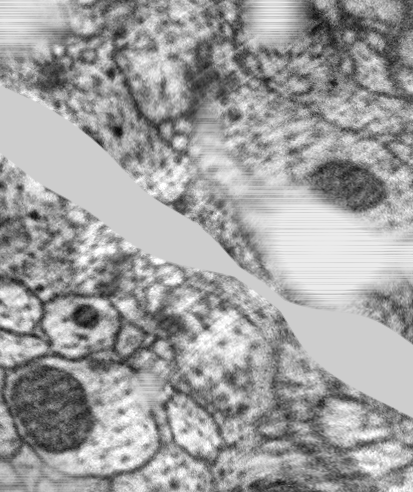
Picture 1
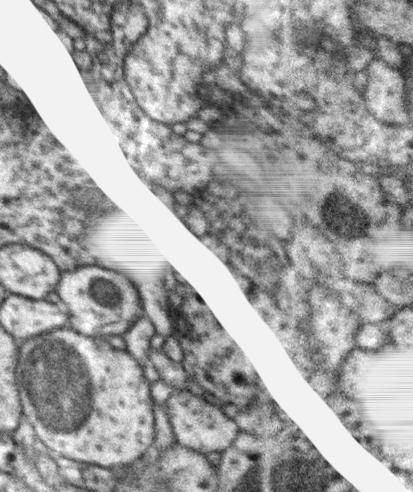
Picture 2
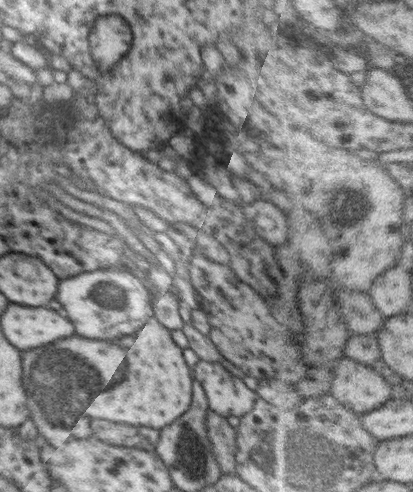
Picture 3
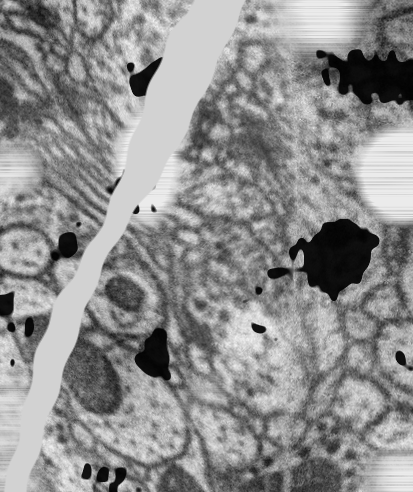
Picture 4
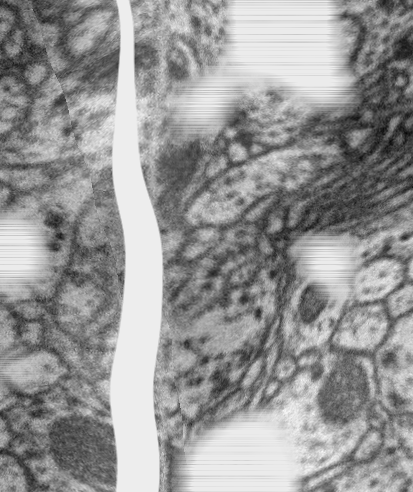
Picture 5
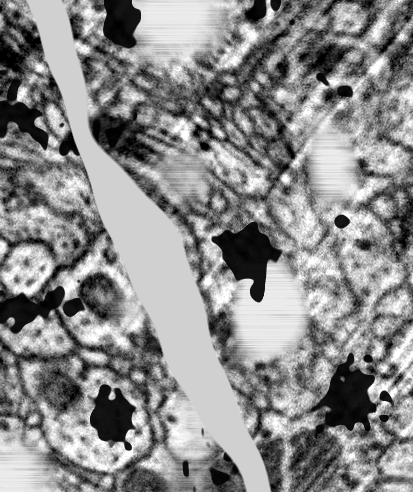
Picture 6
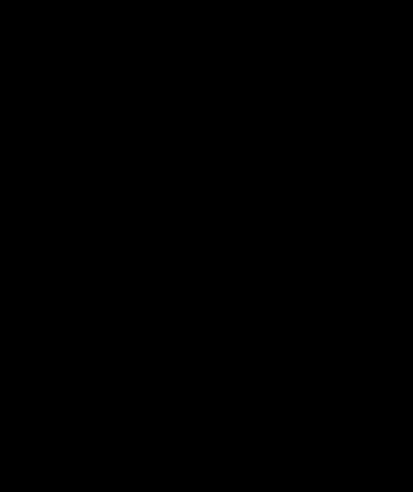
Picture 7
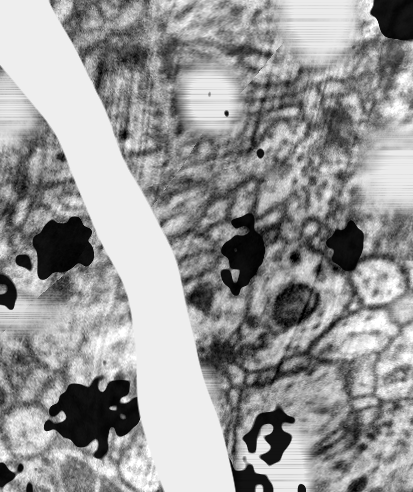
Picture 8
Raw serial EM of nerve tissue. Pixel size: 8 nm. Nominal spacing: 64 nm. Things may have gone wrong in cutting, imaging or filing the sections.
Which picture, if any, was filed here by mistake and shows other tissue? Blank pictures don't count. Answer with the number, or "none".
none

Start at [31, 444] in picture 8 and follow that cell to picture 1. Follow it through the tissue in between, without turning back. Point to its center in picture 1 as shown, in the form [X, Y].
[354, 422]

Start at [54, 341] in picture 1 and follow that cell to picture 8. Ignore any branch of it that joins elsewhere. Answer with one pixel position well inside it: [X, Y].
[293, 300]

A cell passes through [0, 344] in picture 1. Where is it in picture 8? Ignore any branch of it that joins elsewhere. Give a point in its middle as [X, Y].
[361, 333]

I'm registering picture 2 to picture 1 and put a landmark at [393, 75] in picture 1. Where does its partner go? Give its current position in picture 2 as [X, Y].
[404, 95]

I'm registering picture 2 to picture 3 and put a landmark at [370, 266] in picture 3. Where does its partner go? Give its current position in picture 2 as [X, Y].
[373, 269]

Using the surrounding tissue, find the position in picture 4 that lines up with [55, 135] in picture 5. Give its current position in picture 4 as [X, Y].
[341, 152]

